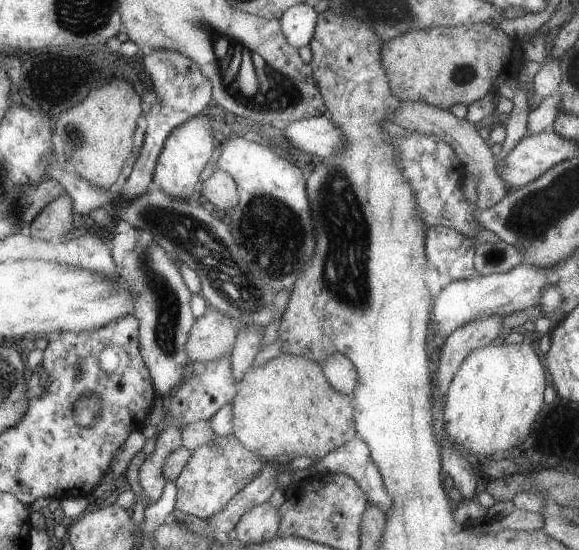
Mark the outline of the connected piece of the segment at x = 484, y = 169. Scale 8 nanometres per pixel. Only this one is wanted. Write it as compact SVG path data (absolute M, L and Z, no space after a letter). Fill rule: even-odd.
M401 101L390 121L410 132L422 132L441 137L448 145L452 146L459 162L464 165L466 171L472 172L478 180L478 201L475 207L478 210L485 210L495 206L508 192L505 181L498 176L495 169L496 156L488 147L487 138L481 131L477 131L473 123L466 118L458 118L442 108L431 106L424 102Z

